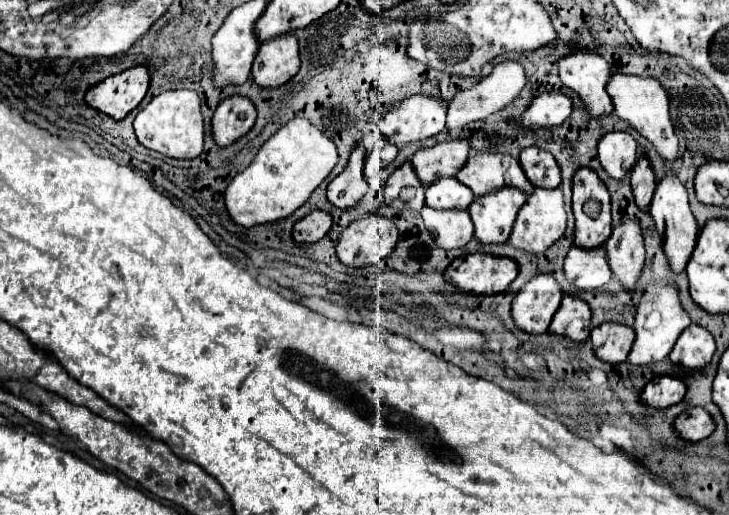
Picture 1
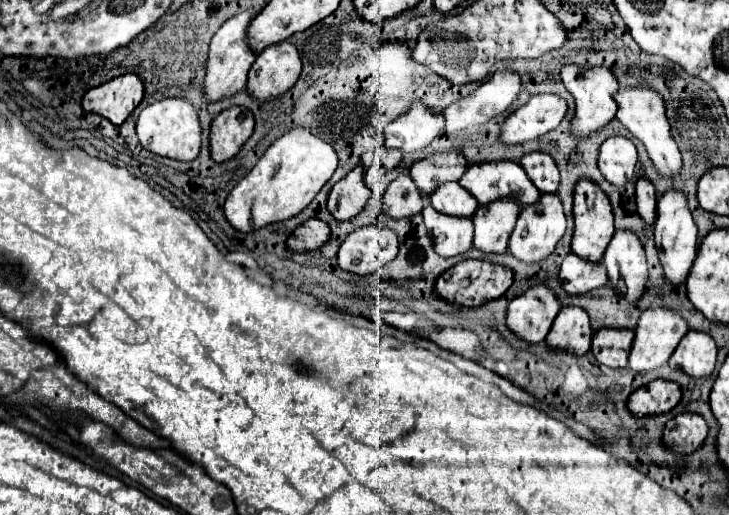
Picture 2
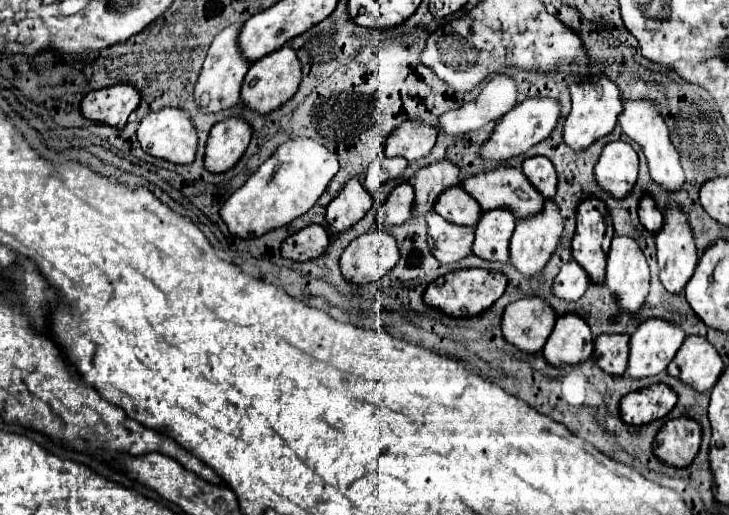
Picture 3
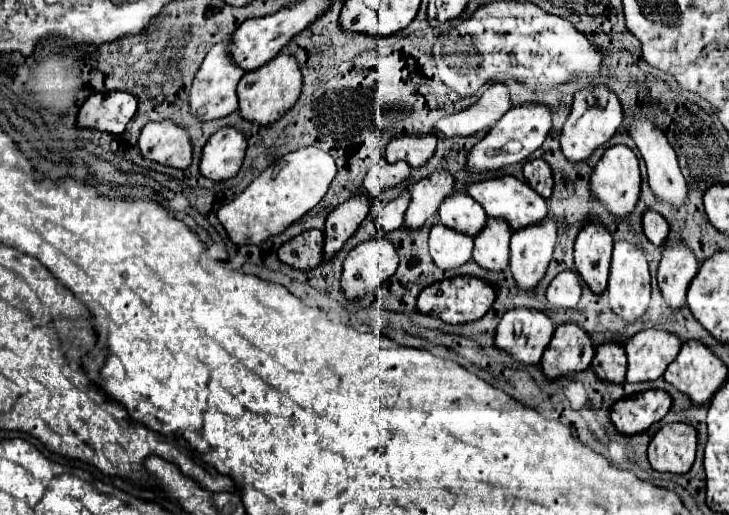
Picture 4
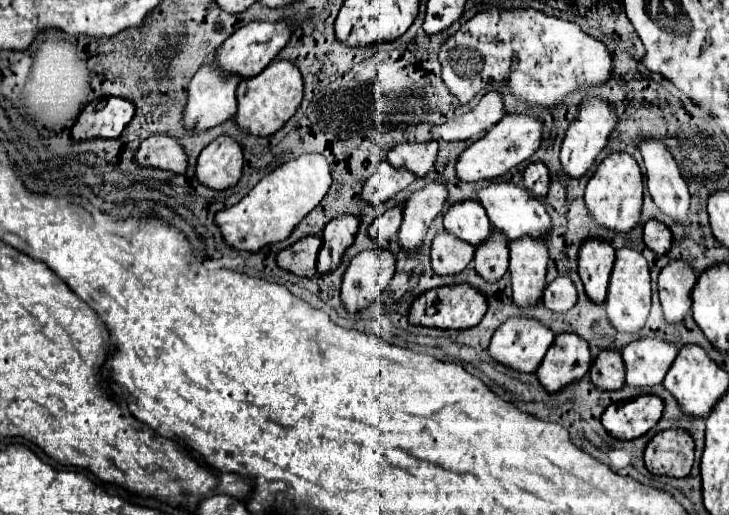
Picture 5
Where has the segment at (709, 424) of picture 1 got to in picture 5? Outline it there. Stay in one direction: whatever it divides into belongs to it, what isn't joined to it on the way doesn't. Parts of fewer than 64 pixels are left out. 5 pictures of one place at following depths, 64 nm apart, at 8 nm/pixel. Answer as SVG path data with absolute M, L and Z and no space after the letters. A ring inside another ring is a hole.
M682 428L662 430L648 442L644 462L652 474L684 478L694 462L694 438Z

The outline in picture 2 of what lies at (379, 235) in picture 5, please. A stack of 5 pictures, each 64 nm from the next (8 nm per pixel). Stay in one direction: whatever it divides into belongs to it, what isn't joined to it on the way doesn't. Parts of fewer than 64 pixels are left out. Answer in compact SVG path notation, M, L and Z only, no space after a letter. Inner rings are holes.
M404 170L396 180L390 182L382 200L382 212L390 214L392 218L406 218L416 212L422 212L424 196L420 194L418 186Z

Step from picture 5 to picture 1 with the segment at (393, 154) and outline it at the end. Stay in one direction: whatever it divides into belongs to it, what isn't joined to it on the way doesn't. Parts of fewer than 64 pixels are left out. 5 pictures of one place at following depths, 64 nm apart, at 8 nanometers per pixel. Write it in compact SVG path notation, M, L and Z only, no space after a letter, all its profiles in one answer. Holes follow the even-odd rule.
M414 94L396 104L392 104L382 122L378 122L380 132L394 142L398 148L430 138L444 130L446 126L448 102L436 96Z

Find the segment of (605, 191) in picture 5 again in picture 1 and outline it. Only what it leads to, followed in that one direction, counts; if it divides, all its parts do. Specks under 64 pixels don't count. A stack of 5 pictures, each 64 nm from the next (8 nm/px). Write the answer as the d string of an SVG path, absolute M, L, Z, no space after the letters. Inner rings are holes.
M608 132L598 144L600 164L612 178L624 178L636 162L636 150L638 144L628 132Z

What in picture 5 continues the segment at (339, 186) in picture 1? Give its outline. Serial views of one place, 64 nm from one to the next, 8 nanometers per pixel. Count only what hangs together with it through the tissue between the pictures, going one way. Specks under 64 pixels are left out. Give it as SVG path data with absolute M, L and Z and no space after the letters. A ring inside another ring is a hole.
M340 214L326 224L322 236L322 250L318 254L318 272L334 270L340 264L344 250L354 242L358 226L358 214Z

